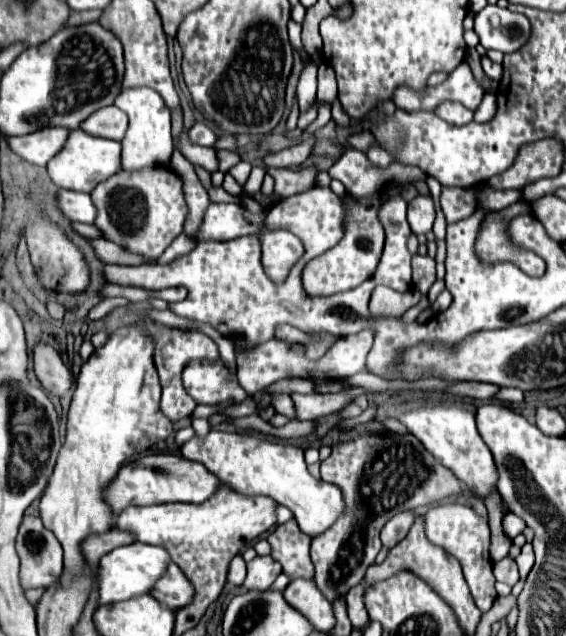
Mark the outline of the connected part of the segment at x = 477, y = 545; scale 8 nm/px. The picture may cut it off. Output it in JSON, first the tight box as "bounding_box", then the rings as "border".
{"bounding_box":[426,503,496,611],"border":[[[458,503],[438,505],[426,513],[426,535],[432,543],[444,547],[450,555],[454,555],[460,561],[474,603],[478,605],[480,611],[488,611],[496,599],[496,589],[494,589],[496,579],[492,575],[492,561],[488,555],[488,543],[490,543],[488,519],[478,515],[472,507],[466,505]]]}

